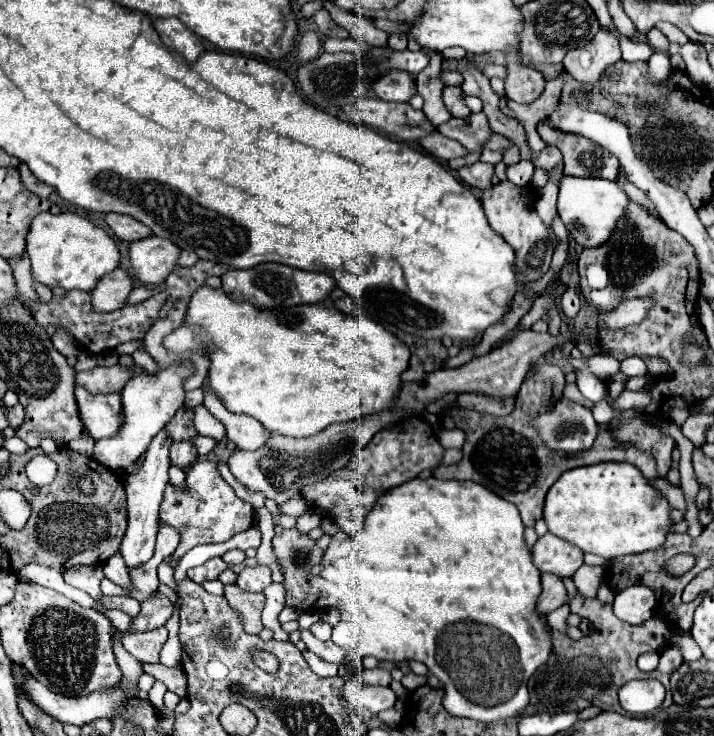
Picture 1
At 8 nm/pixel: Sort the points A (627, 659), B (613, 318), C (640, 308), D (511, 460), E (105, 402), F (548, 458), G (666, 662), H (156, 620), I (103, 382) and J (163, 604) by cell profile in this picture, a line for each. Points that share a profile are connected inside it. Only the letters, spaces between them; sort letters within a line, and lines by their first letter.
A
B C
D F
E
G
H J
I

